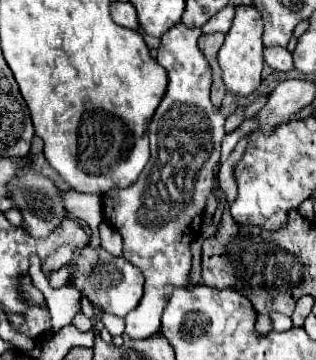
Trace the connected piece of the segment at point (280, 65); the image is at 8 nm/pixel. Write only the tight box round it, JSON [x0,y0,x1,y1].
[264,47,292,71]

